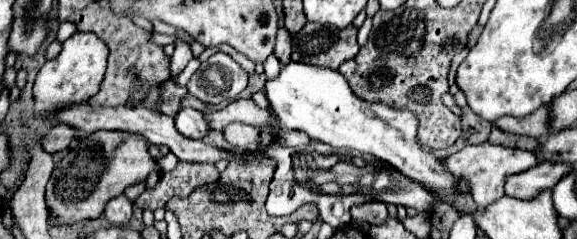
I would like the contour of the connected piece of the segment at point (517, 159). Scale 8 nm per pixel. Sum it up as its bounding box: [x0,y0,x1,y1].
[446,143,536,205]

